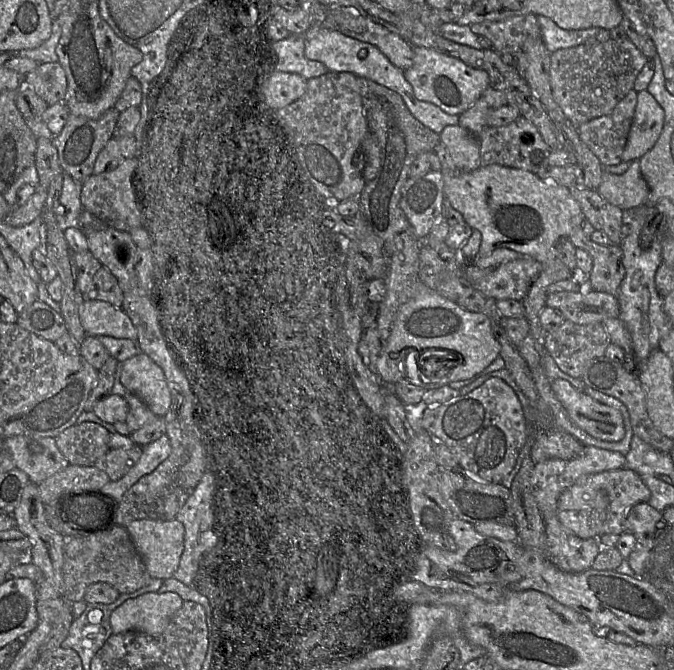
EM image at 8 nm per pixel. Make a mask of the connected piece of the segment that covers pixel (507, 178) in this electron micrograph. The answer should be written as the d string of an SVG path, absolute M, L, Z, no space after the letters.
M442 143L433 153L441 162L445 201L482 235L478 256L487 256L496 248L509 248L541 264L552 262L557 258L556 245L586 221L569 187L544 181L526 170L496 164L460 171Z

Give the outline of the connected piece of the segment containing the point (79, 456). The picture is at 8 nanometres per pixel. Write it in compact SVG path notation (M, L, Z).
M94 422L77 423L56 437L57 445L70 464L94 466L109 449L110 432Z

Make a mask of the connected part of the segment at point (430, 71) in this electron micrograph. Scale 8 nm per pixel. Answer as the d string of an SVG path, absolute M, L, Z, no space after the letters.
M413 47L413 64L404 70L417 99L432 103L449 115L460 115L473 105L489 87L487 72L468 66L458 58L431 48Z

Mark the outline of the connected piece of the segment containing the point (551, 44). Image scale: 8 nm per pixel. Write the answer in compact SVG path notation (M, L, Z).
M536 15L536 18L541 29L541 38L551 54L559 49L581 45L603 29L600 27L591 27L568 30L560 28L552 19L546 16Z

